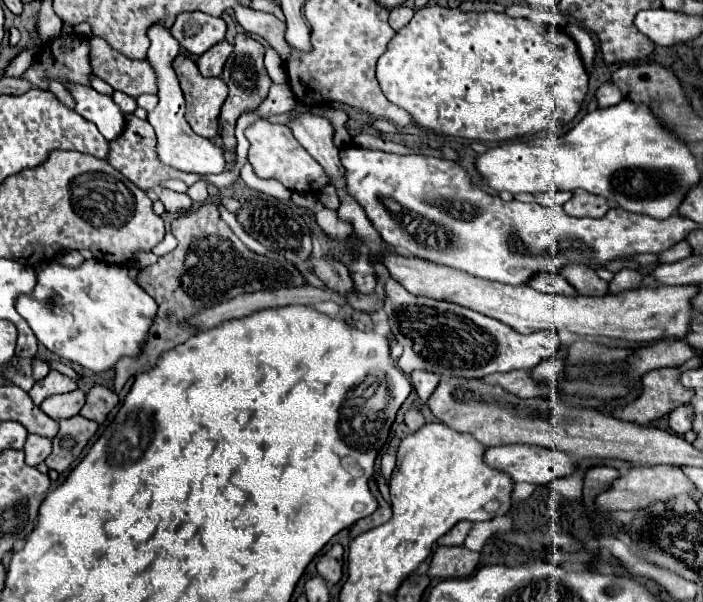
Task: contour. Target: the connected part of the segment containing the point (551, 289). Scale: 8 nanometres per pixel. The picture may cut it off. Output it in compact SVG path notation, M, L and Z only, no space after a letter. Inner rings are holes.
M542 273L538 275L532 283L528 283L532 289L536 291L542 291L542 293L554 293L554 295L568 295L568 297L574 297L578 295L576 289L572 285L568 285L566 279L562 277L556 277L556 275L550 275L550 273Z

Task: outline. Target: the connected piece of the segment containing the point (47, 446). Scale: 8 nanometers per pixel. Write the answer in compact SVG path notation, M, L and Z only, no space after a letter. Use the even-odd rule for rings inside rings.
M28 435L26 445L24 445L24 453L26 453L26 463L36 467L52 453L52 441L38 437L38 435Z

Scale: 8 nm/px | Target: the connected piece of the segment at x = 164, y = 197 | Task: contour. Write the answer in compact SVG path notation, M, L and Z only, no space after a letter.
M162 189L158 193L158 199L164 203L168 213L182 213L182 211L190 209L190 205L192 205L192 201L186 193L176 193L176 191L170 191L170 189Z

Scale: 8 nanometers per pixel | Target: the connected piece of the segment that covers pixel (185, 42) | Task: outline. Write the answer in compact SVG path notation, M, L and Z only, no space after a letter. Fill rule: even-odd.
M180 13L170 31L186 55L200 57L224 39L226 23L204 13Z

